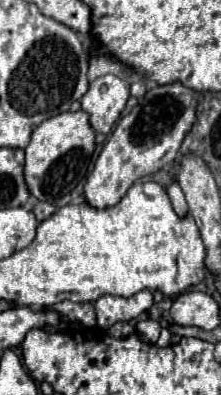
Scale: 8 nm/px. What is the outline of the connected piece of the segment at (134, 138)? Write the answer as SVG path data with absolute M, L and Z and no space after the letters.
M178 82L156 86L144 96L148 98L140 98L138 104L118 122L84 184L84 198L92 208L102 210L116 206L138 178L150 176L162 166L174 162L186 132L196 120L196 92Z

